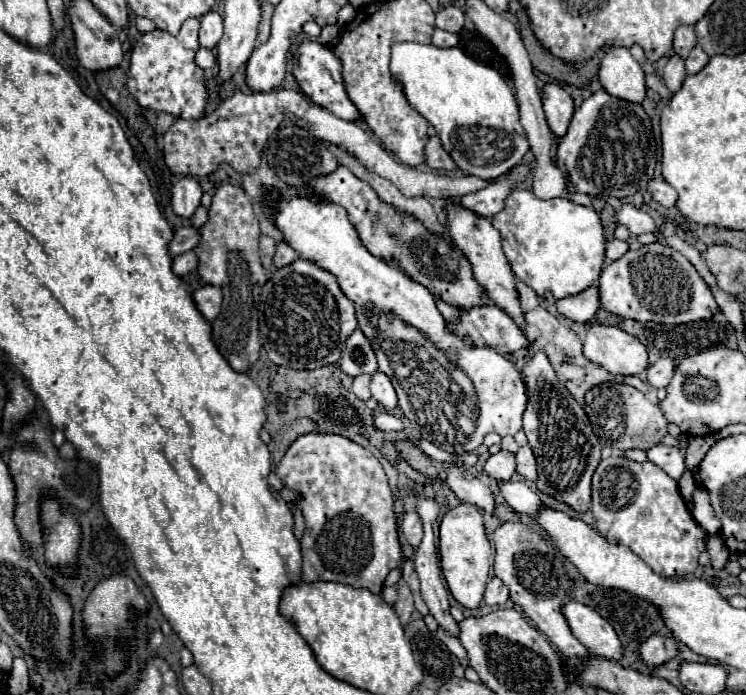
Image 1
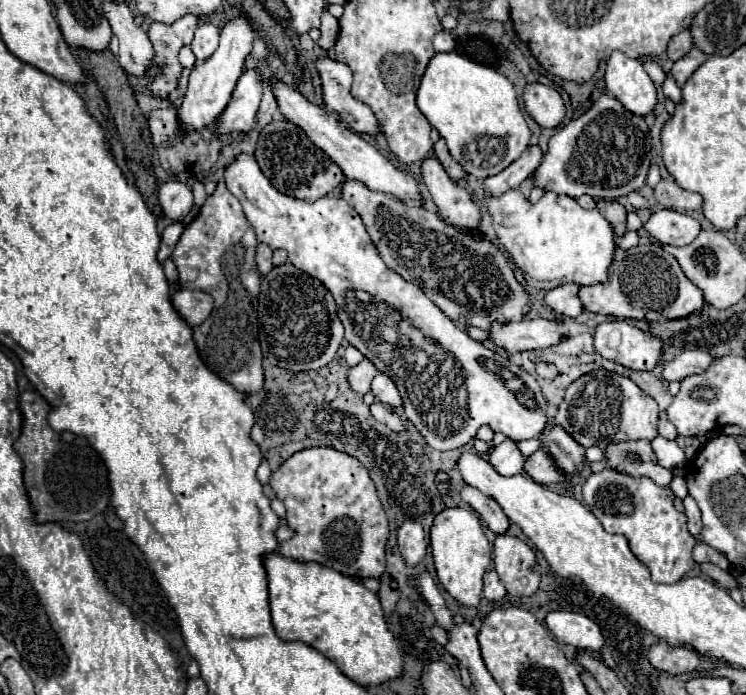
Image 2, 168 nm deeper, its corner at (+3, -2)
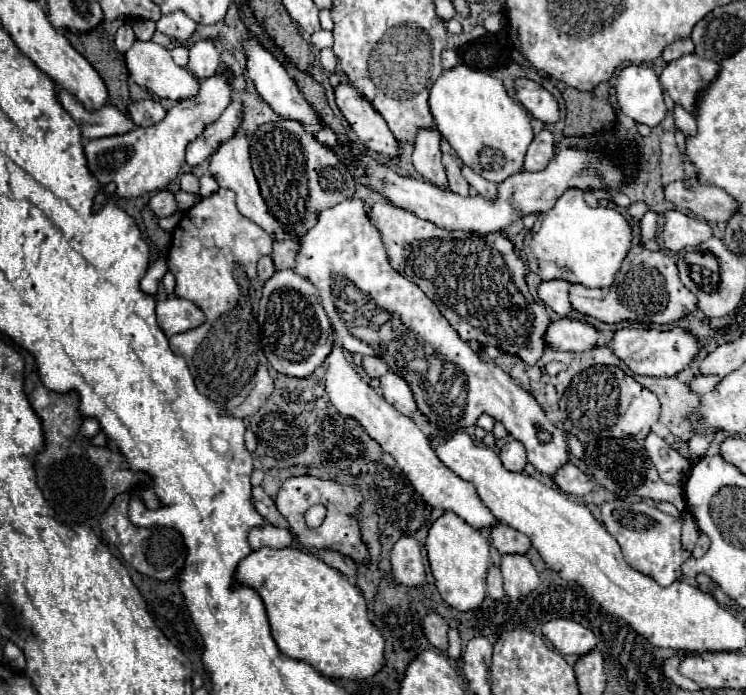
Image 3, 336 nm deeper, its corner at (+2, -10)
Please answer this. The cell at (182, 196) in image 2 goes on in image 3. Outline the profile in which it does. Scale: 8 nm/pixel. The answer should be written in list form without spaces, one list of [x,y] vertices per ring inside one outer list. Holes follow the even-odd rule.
[[[164,189],[164,191],[158,191],[156,195],[152,195],[148,207],[152,209],[152,213],[154,213],[156,217],[168,217],[168,215],[172,215],[174,211],[178,211],[178,205],[176,205],[176,201],[174,201],[174,195],[172,195],[170,191],[166,191],[166,189]]]

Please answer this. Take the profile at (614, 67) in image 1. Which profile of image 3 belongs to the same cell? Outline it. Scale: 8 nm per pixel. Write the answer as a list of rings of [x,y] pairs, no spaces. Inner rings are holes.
[[[628,65],[616,77],[620,109],[638,123],[658,125],[666,117],[662,85],[652,67]]]

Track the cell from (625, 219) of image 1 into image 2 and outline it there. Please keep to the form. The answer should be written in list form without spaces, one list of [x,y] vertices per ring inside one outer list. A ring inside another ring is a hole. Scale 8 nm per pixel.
[[[673,209],[655,211],[649,217],[649,221],[643,225],[643,229],[651,237],[655,237],[659,243],[669,243],[675,247],[685,247],[693,243],[693,239],[701,231],[699,223],[693,217],[673,211]]]

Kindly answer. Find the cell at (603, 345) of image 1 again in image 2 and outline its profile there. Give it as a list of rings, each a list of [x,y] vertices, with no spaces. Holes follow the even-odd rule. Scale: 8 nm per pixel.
[[[605,321],[593,333],[595,351],[623,367],[635,371],[653,371],[659,363],[663,343],[625,321]]]

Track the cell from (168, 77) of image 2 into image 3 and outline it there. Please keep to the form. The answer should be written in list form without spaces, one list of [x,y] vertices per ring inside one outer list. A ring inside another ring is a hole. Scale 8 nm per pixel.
[[[172,11],[160,17],[160,21],[156,23],[156,29],[160,33],[166,33],[170,39],[186,41],[196,31],[196,23],[184,11]]]

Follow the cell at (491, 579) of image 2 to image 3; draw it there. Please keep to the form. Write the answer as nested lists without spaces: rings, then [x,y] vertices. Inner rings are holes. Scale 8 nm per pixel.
[[[492,565],[488,569],[488,595],[492,599],[502,599],[504,597],[504,587],[502,587],[502,573],[498,565]]]

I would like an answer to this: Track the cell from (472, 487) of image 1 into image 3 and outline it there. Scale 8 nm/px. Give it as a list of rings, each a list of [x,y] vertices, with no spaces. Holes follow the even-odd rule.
[[[504,523],[492,527],[490,533],[492,533],[492,545],[498,549],[500,555],[512,555],[512,553],[526,555],[528,549],[532,547],[530,537],[526,537],[524,533],[516,531]]]

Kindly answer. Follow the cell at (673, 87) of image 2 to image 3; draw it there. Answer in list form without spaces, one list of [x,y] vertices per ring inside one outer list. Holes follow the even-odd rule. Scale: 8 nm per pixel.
[[[676,105],[676,109],[674,109],[674,121],[676,121],[676,129],[680,129],[686,137],[692,137],[696,133],[696,117],[690,115],[680,105]]]

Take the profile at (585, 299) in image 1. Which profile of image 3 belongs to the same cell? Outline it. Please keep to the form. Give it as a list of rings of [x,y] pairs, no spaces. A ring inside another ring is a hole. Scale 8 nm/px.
[[[552,279],[552,281],[540,281],[538,285],[538,299],[548,305],[550,309],[554,309],[560,317],[566,317],[572,309],[570,301],[568,301],[568,281],[564,279]]]

